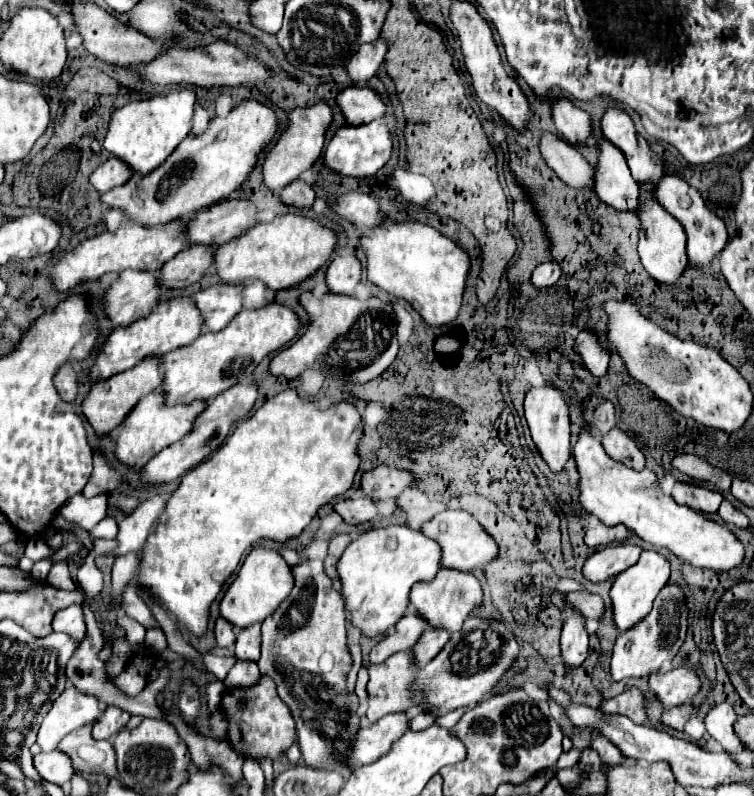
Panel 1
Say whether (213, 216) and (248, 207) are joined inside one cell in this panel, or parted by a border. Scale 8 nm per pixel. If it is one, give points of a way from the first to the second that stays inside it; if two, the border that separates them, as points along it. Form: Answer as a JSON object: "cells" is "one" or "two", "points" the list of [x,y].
{"cells":"one","points":[[230,208]]}

